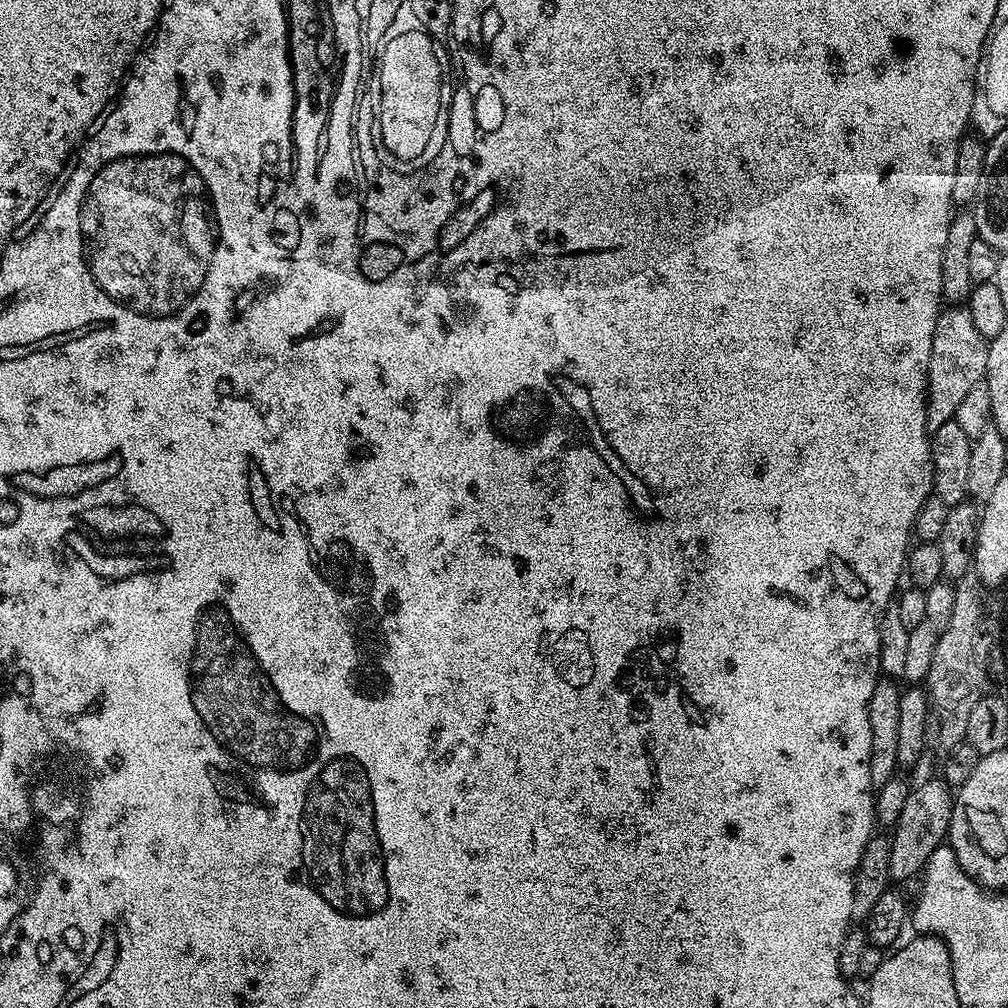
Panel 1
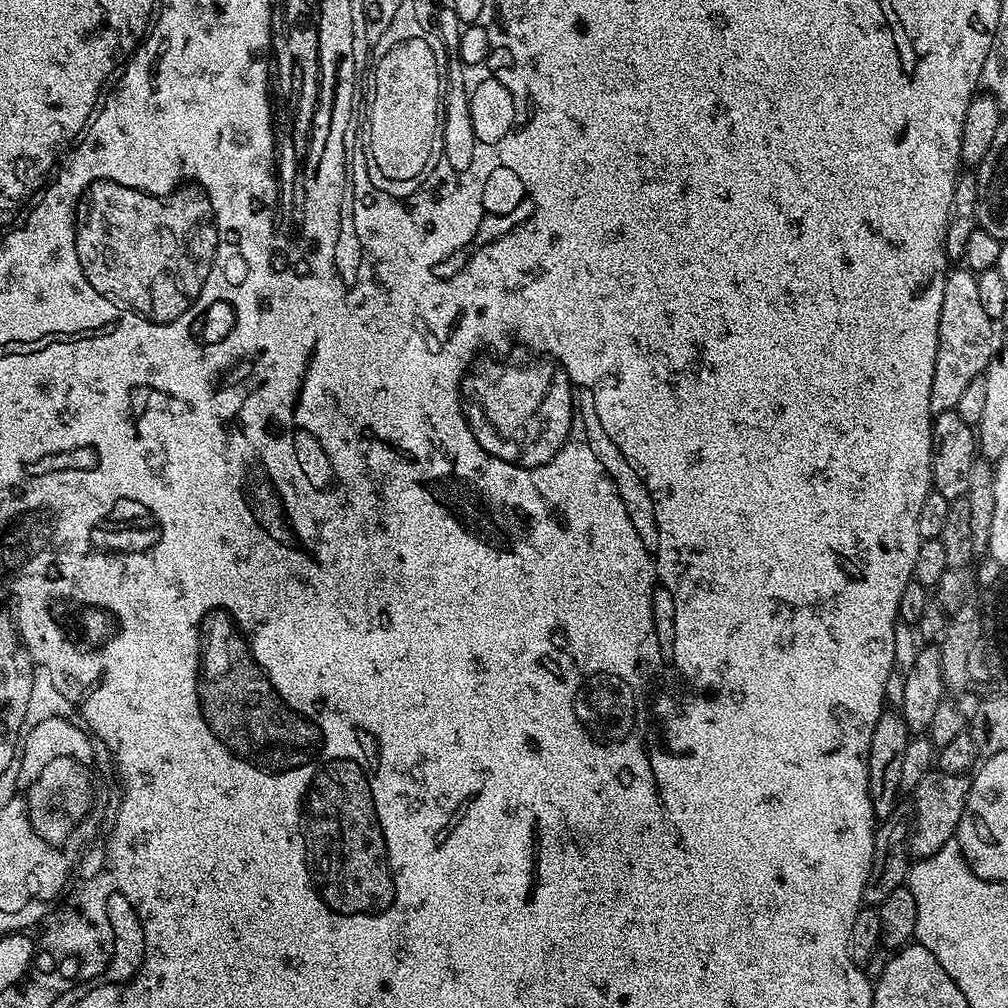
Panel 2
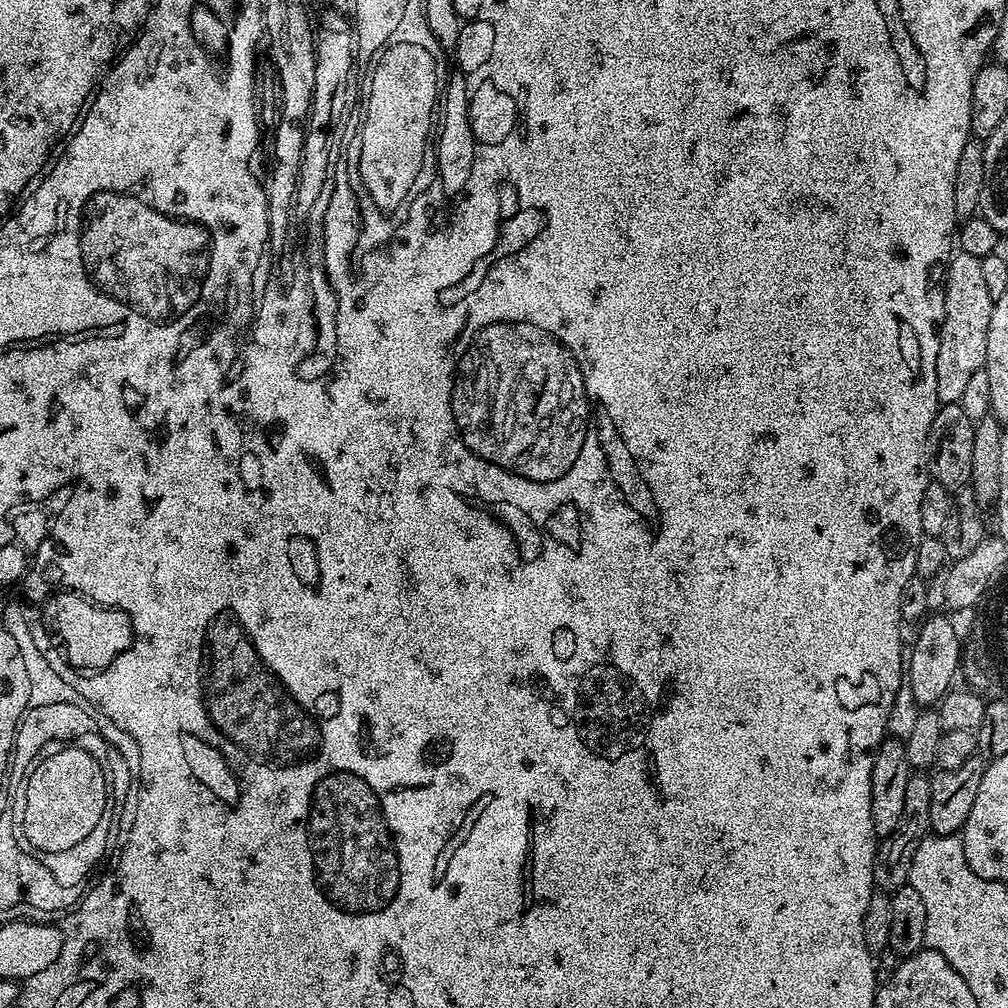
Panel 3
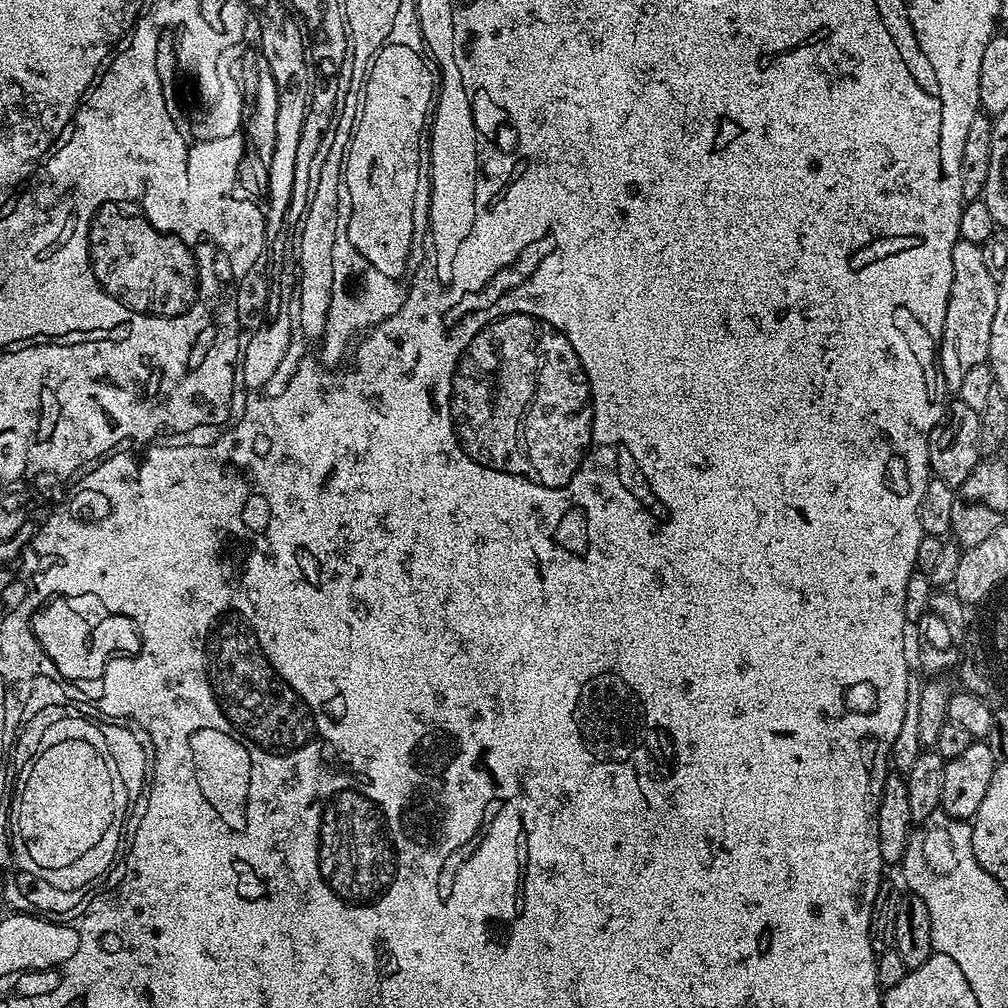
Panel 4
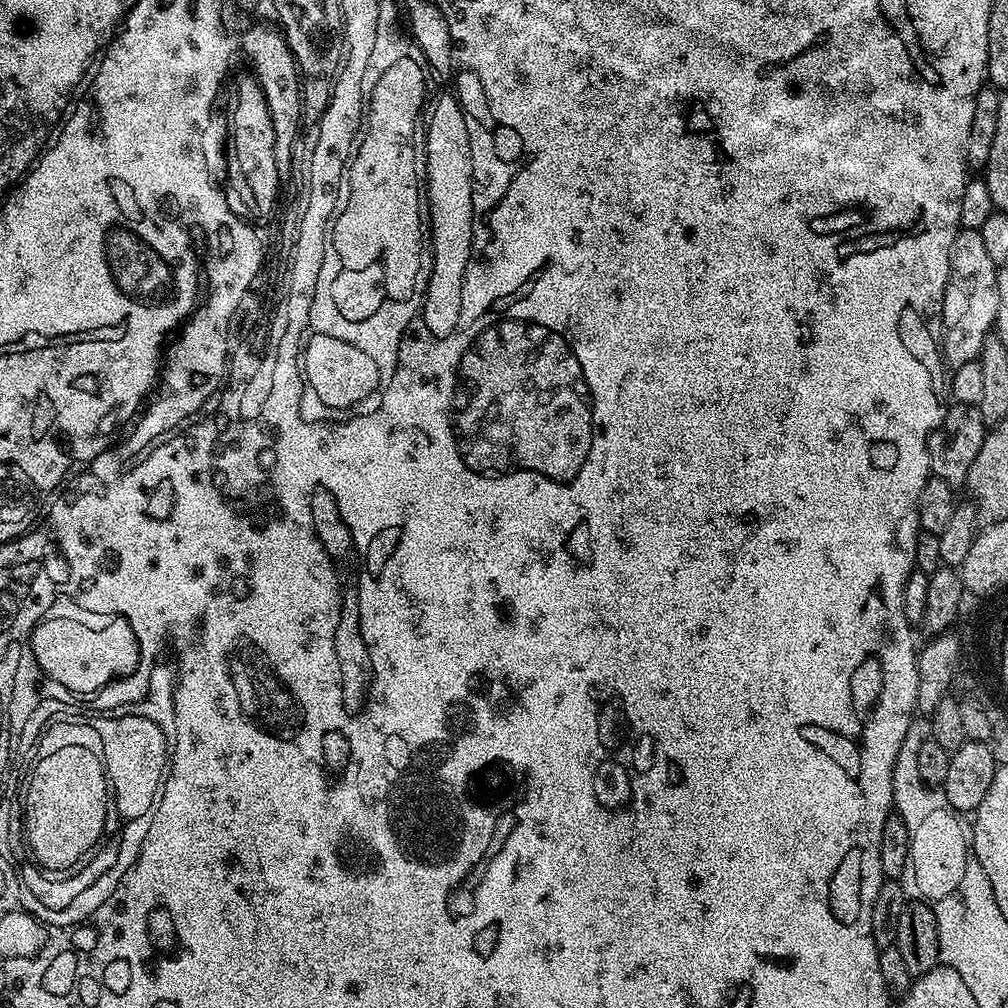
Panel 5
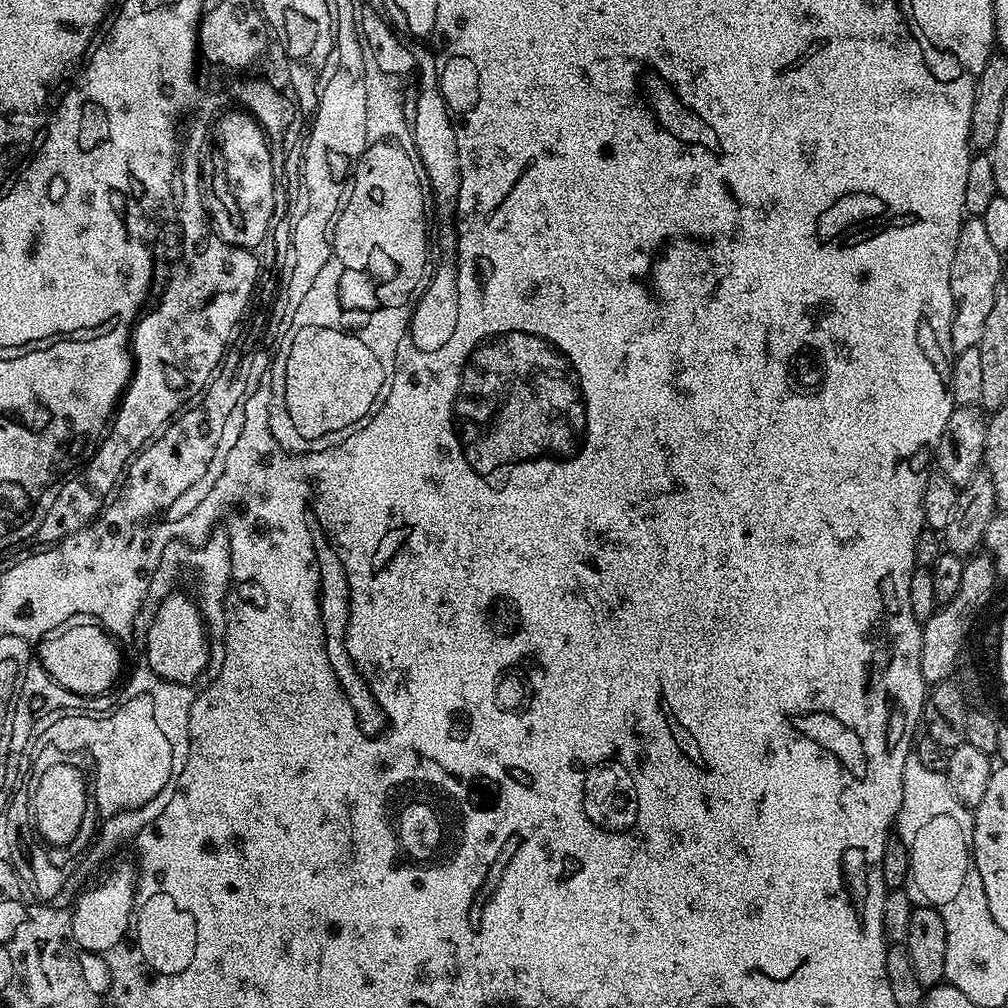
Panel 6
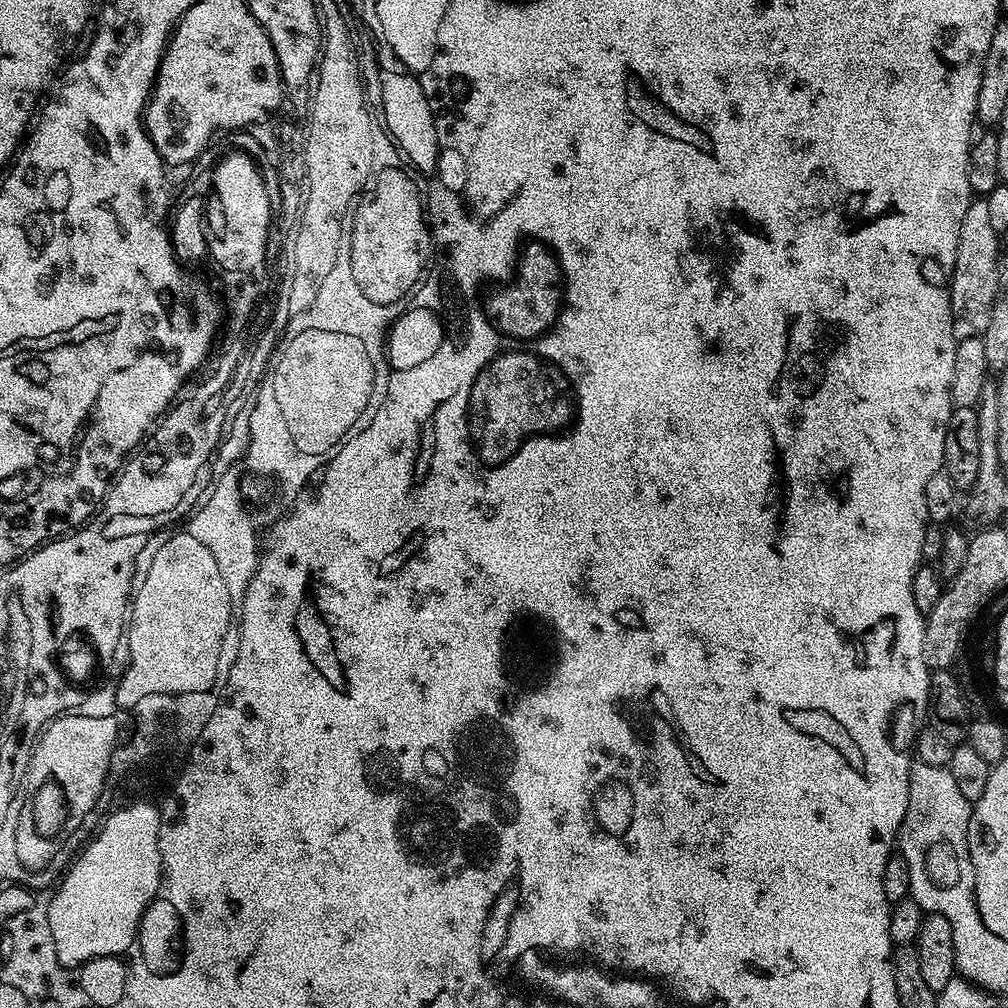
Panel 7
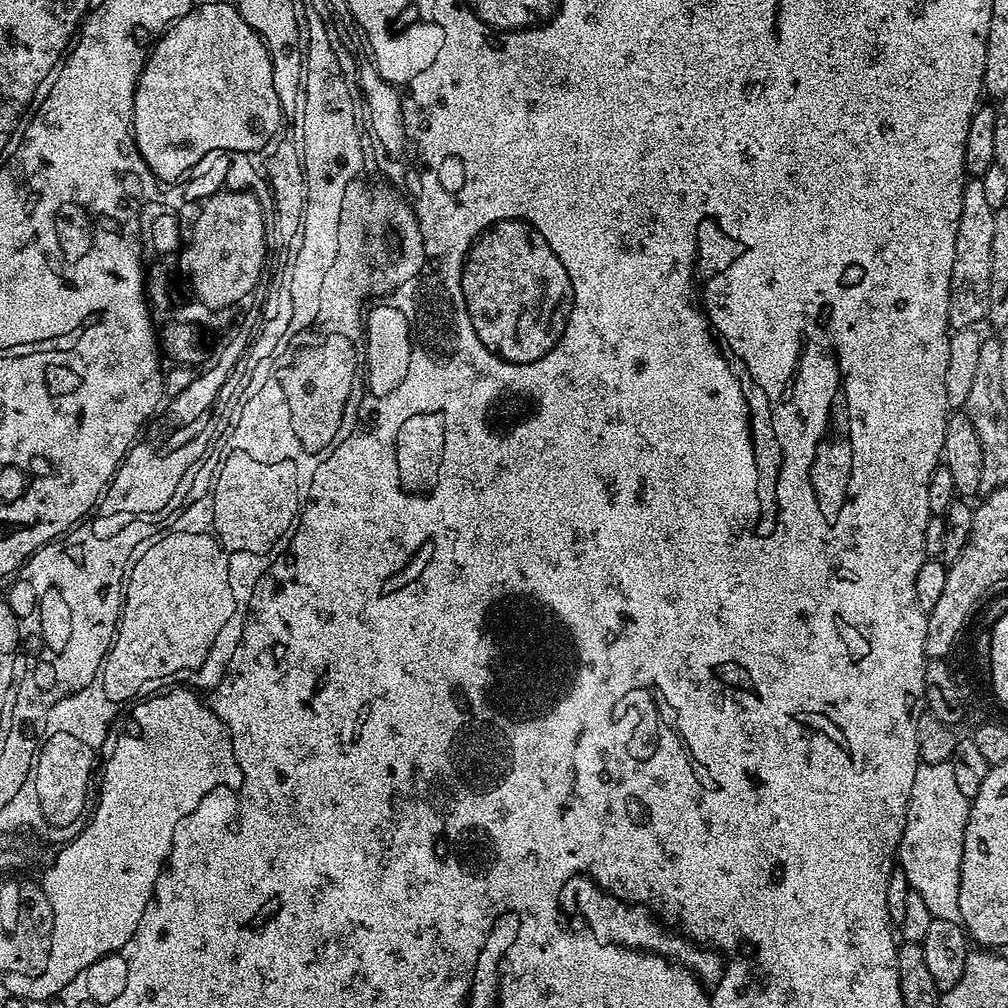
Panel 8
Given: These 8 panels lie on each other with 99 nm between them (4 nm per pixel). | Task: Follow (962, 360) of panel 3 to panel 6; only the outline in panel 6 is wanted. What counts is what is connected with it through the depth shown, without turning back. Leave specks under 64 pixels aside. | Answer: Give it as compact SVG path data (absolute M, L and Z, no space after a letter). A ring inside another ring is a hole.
M978 218L965 219L960 225L958 246L954 250L954 262L950 270L950 290L956 307L950 330L953 353L970 350L980 343L982 330L986 327L986 318L994 307L996 287L1002 282L1000 260L1002 254L994 250L990 237L986 235L986 226L982 226Z

